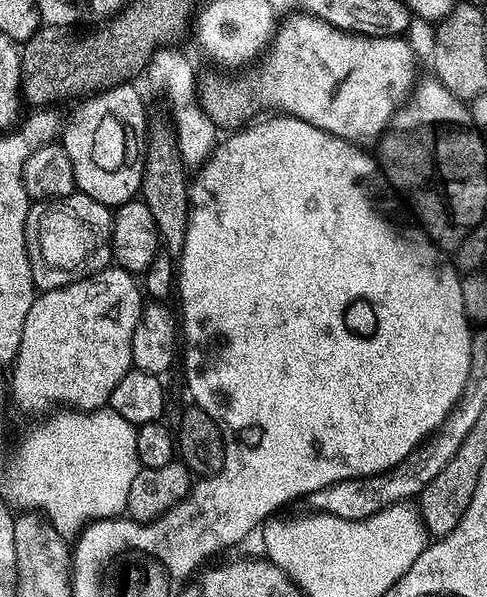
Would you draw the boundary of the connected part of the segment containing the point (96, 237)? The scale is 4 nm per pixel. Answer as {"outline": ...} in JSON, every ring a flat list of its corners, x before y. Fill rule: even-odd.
{"outline":[[79,191,71,193,69,197,52,197,49,201,33,200,28,206,26,241,37,290,66,287,78,279,86,279,98,271,109,268,114,261,112,255,113,216,113,210,109,206,98,203]]}

